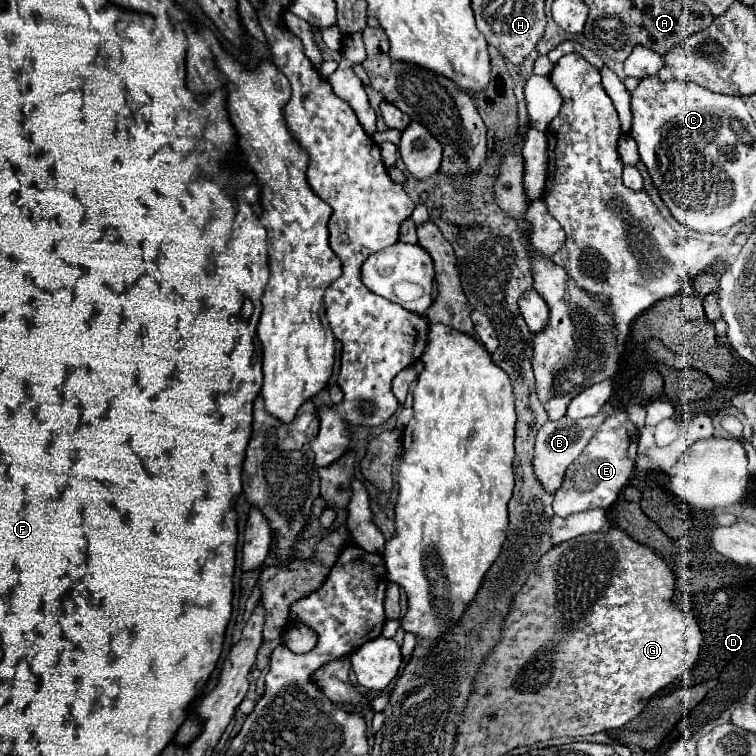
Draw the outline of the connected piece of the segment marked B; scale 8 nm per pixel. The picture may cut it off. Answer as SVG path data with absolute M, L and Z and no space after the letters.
M597 414L591 418L581 418L581 420L571 420L569 416L563 416L557 422L545 422L541 426L541 430L537 432L537 442L535 442L535 472L539 476L539 480L545 484L545 488L553 494L563 480L565 470L581 456L581 452L585 450L585 446L589 444L589 440L593 438L593 434L597 432L601 420L605 418L605 414Z

